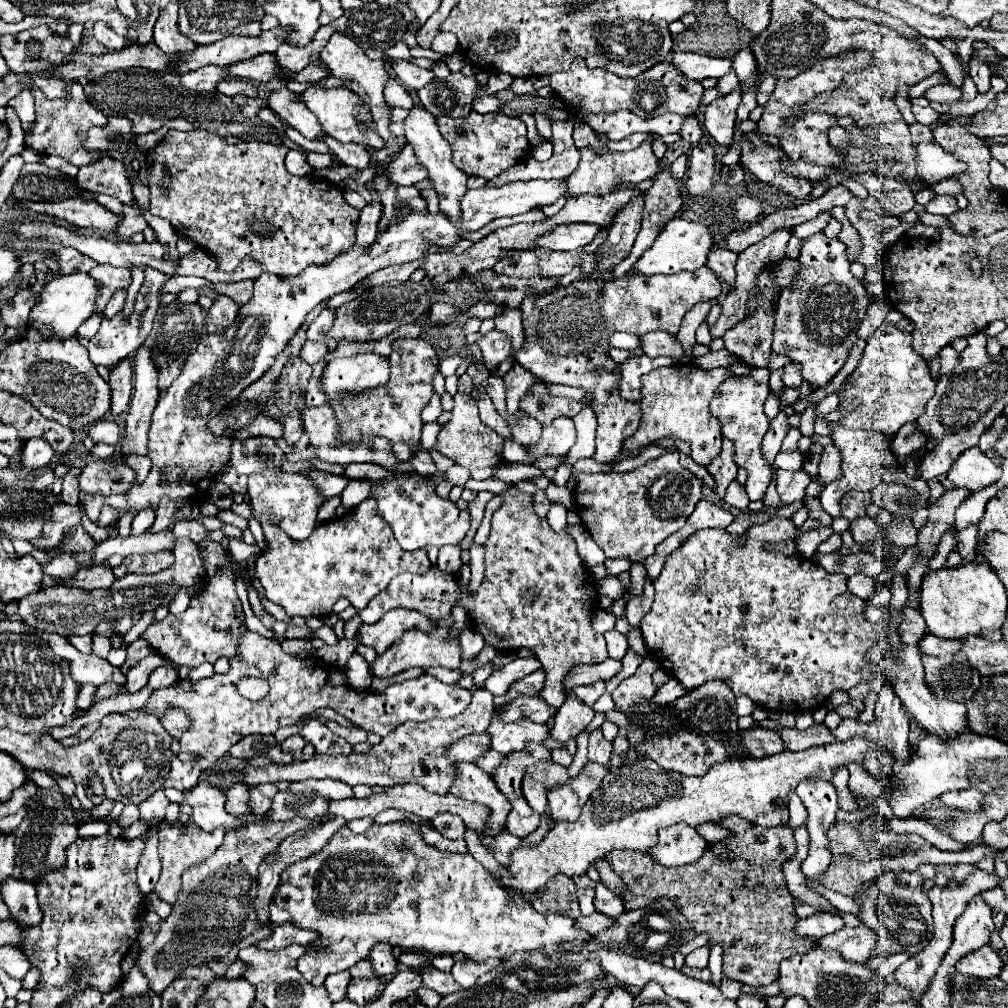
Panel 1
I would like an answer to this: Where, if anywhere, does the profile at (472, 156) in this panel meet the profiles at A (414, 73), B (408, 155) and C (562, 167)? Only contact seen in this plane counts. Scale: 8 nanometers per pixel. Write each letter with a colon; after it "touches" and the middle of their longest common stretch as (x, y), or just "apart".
A: apart
B: apart
C: touches (507, 169)

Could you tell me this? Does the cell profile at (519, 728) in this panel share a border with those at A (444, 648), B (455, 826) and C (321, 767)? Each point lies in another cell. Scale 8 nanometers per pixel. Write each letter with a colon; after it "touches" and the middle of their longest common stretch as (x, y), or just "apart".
A: apart
B: apart
C: touches (490, 722)

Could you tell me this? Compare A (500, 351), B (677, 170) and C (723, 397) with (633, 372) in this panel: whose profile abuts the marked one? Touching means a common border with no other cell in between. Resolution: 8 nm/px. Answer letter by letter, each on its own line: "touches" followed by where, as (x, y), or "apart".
A: apart
B: apart
C: apart

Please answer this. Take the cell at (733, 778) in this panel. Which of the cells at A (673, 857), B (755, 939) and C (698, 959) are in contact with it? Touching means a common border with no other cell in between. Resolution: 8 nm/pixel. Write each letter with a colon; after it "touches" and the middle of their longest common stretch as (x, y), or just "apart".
A: touches (667, 827)
B: touches (750, 821)
C: apart

